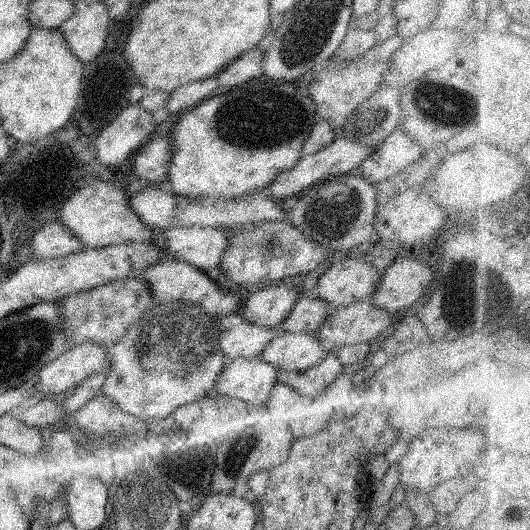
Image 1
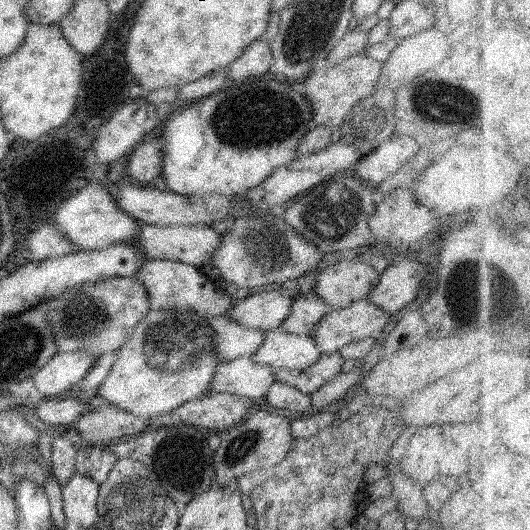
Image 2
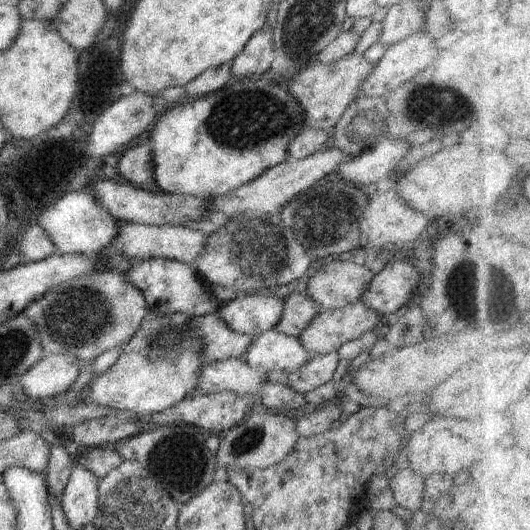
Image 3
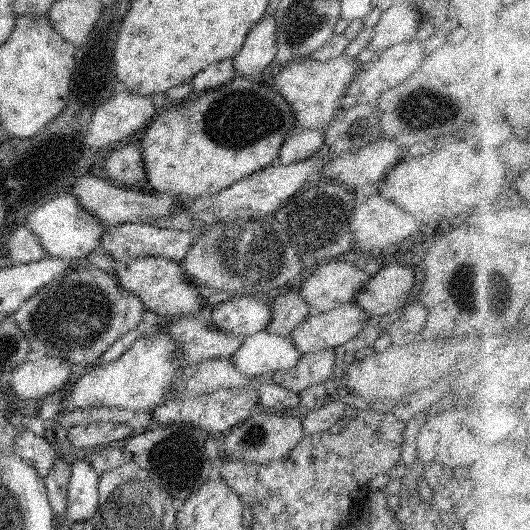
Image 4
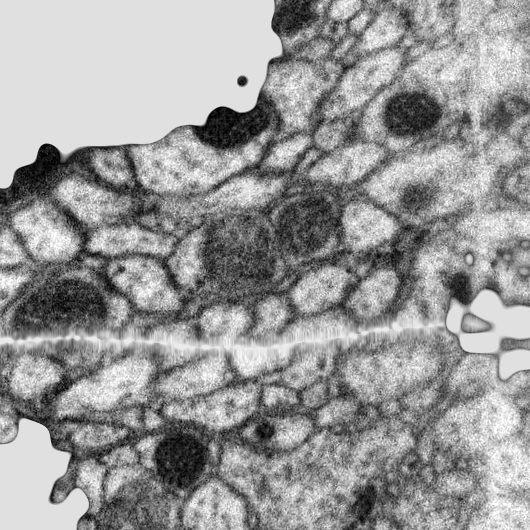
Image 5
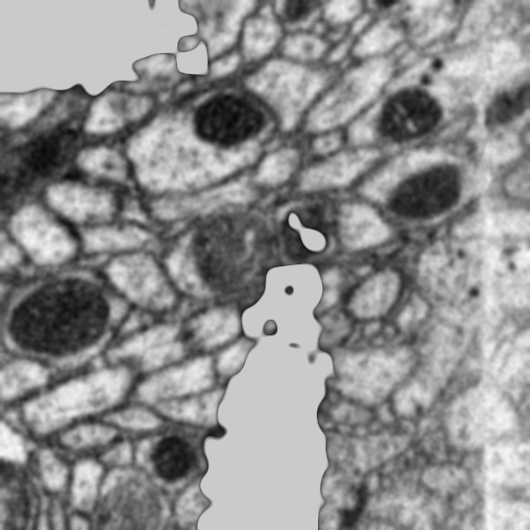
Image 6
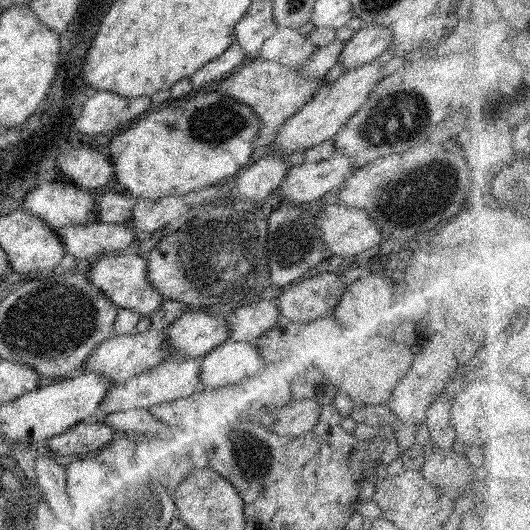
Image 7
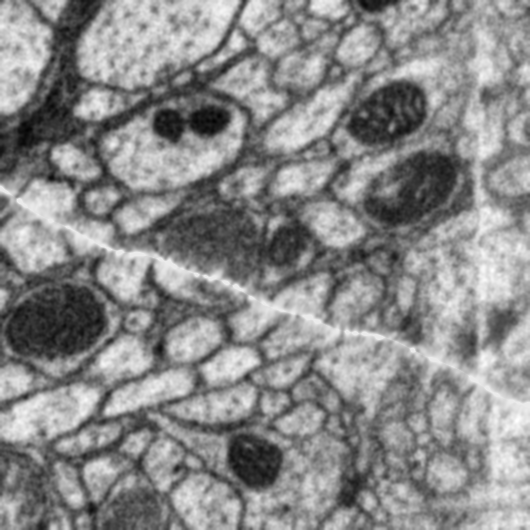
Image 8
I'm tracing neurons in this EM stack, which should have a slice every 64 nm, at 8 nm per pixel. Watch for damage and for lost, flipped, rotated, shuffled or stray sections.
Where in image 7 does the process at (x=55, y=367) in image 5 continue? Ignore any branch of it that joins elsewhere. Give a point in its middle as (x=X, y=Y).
(x=4, y=381)

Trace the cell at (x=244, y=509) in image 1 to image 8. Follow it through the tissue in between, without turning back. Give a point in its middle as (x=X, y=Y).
(x=211, y=509)

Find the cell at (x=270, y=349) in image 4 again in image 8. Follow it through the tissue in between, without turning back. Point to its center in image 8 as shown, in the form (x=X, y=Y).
(x=231, y=364)

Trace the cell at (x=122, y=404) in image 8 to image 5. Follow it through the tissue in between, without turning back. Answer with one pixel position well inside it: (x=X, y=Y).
(x=208, y=376)

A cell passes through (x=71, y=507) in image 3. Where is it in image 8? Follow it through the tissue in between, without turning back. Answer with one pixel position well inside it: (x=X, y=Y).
(x=100, y=473)

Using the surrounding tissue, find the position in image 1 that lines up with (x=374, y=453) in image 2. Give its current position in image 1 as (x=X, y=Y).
(x=379, y=452)

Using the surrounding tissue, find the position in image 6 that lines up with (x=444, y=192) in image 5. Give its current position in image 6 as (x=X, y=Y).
(x=449, y=192)

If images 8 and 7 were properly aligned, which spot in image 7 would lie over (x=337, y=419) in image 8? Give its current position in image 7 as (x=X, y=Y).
(x=336, y=413)

